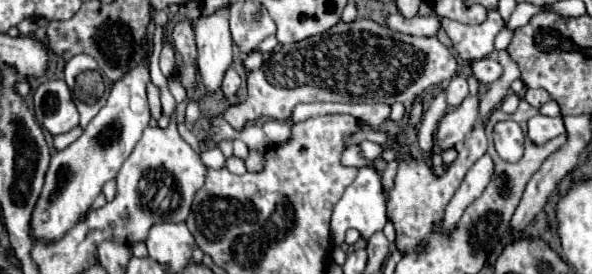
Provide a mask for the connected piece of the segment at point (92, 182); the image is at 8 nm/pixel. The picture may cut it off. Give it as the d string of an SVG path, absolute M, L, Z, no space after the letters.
M143 55L141 63L135 65L131 71L127 71L113 85L105 107L85 127L83 135L67 149L57 151L51 157L45 185L31 217L33 239L43 239L43 241L61 239L79 221L79 217L91 207L95 197L101 193L101 187L109 179L115 179L123 161L131 155L133 147L141 139L143 129L151 121L151 111L149 111L147 93L145 93L145 87L149 81L151 81L149 55Z

